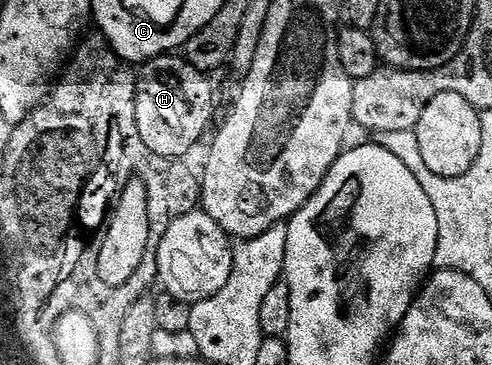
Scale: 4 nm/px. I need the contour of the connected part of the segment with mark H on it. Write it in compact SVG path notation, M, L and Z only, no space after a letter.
M165 54L149 60L139 69L136 86L137 124L141 142L154 156L184 158L212 124L216 96L205 73L180 54Z

